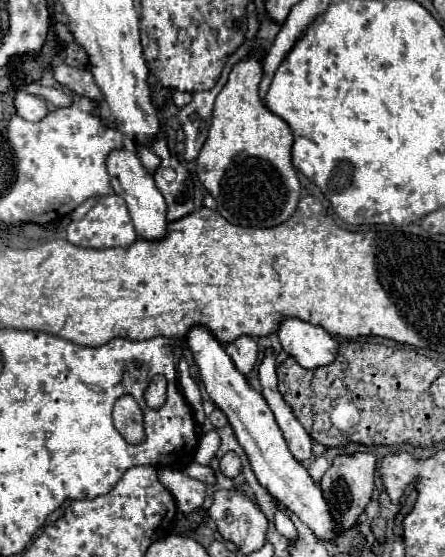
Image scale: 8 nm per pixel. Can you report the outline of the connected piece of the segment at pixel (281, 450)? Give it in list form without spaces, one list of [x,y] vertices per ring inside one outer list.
[[[194,326],[188,332],[186,344],[194,352],[194,362],[202,374],[202,382],[206,386],[208,396],[212,398],[216,408],[220,408],[226,414],[232,426],[232,432],[238,444],[242,446],[242,450],[246,452],[252,472],[260,482],[260,486],[266,488],[284,508],[294,512],[304,524],[308,524],[308,528],[312,528],[312,532],[316,532],[320,540],[334,540],[338,536],[338,524],[336,520],[332,520],[328,500],[324,500],[320,486],[312,480],[308,470],[290,454],[264,396],[256,392],[246,382],[246,378],[236,370],[230,356],[224,352],[224,346],[212,336],[210,330],[202,326]]]

